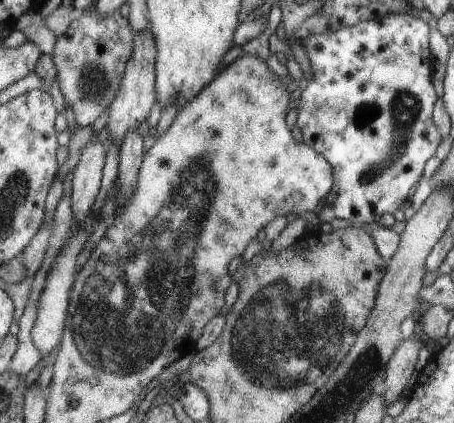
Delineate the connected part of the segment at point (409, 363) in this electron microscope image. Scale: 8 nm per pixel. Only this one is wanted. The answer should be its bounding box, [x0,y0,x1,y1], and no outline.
[385,333,425,405]

